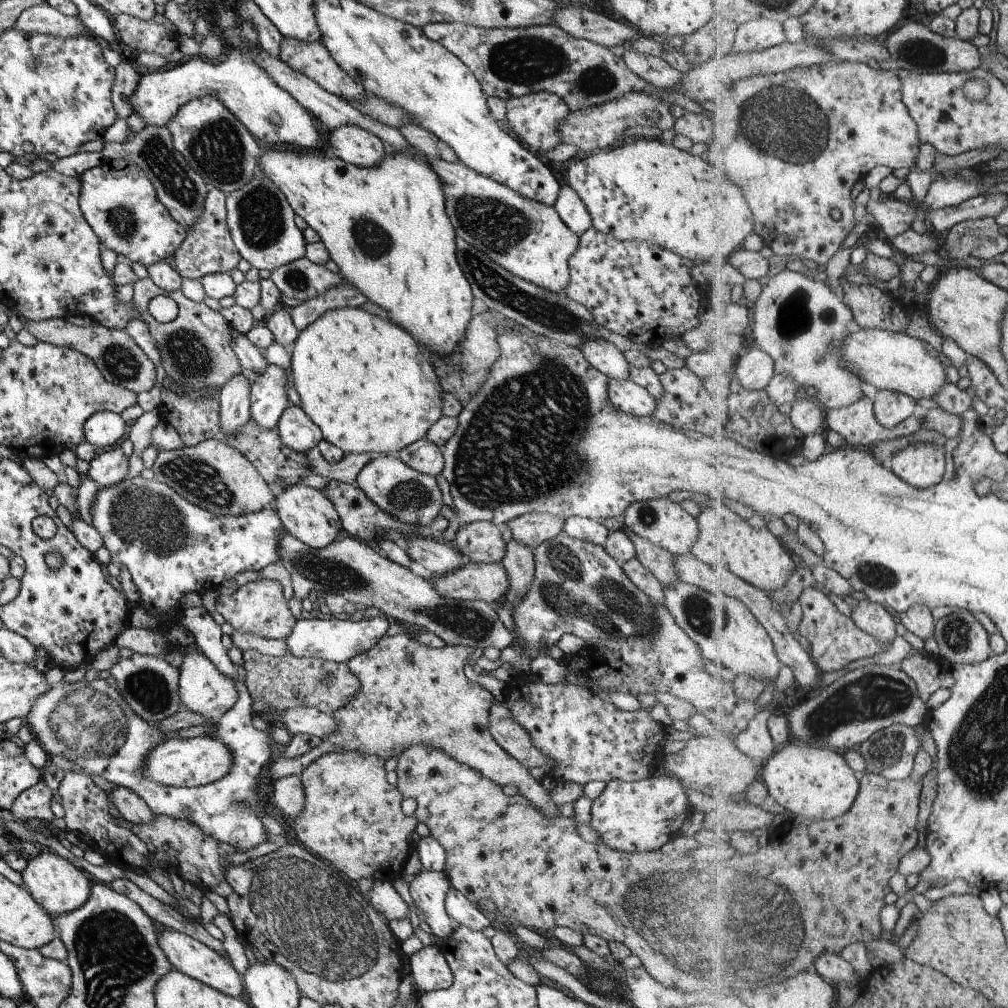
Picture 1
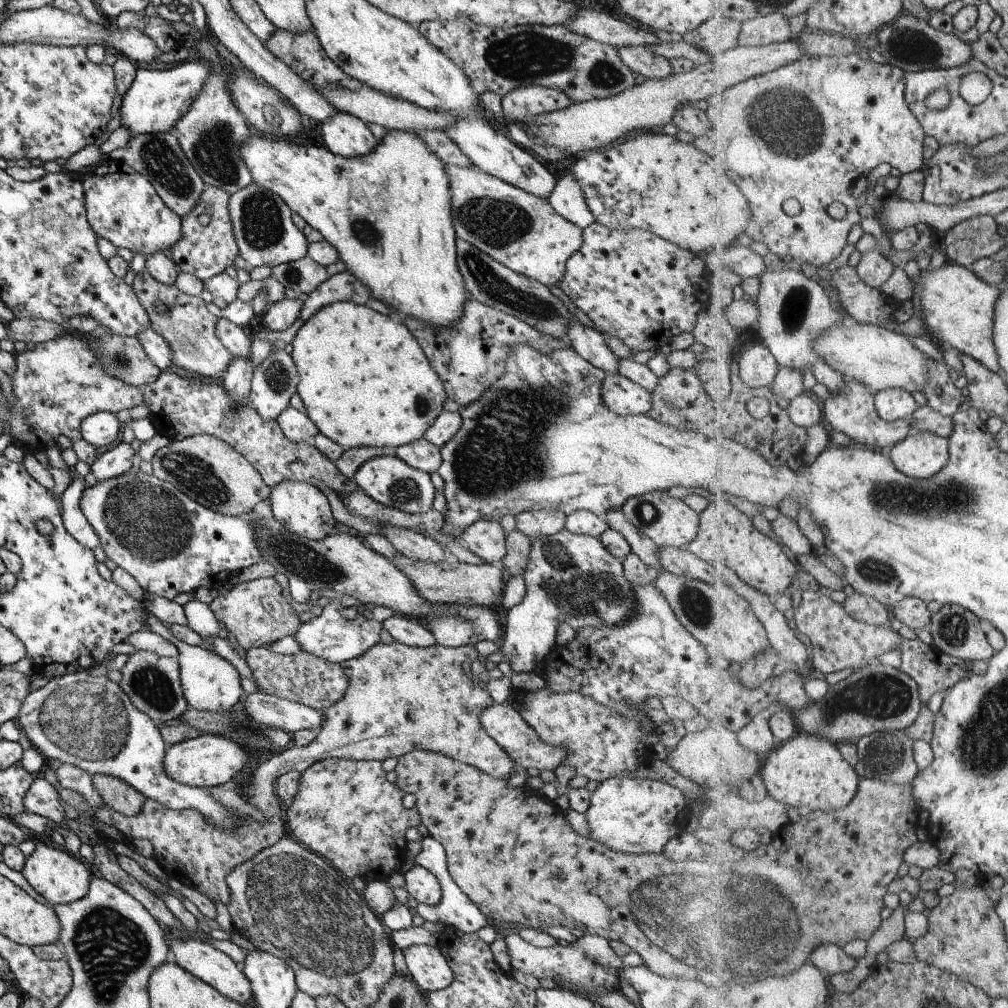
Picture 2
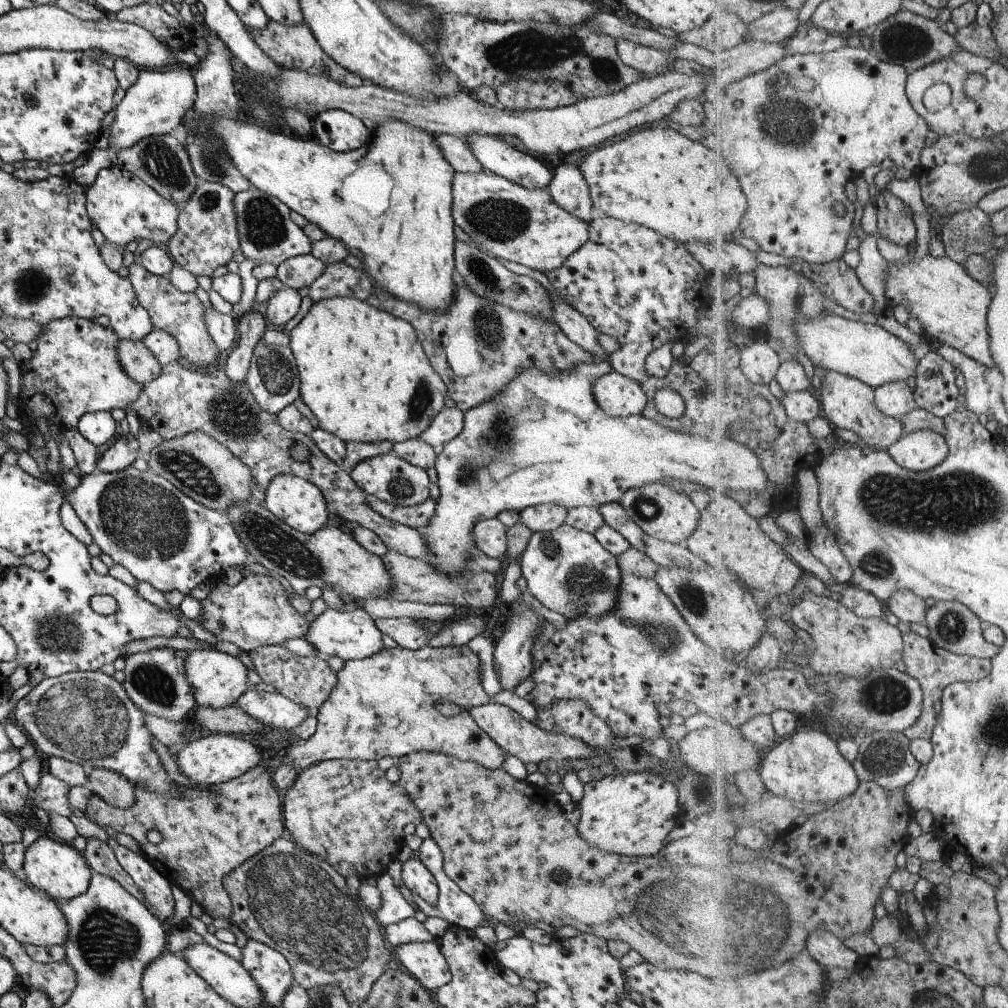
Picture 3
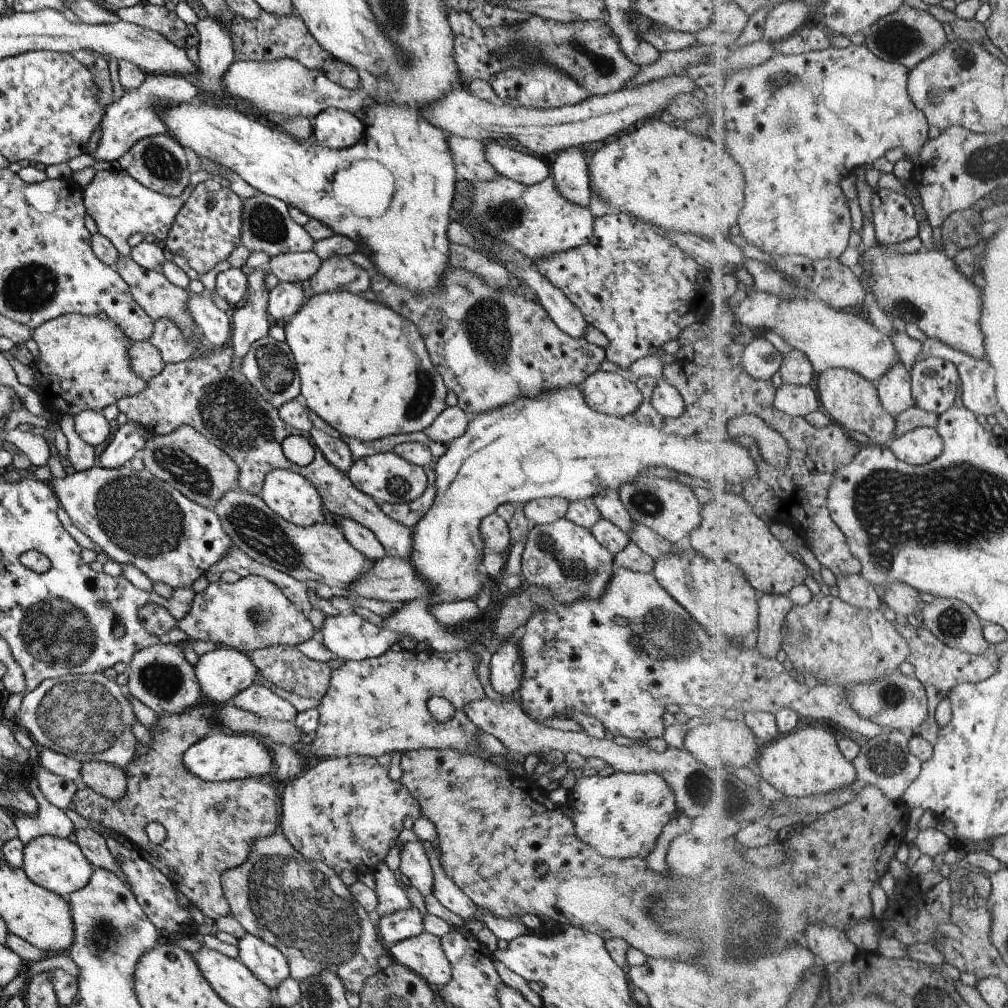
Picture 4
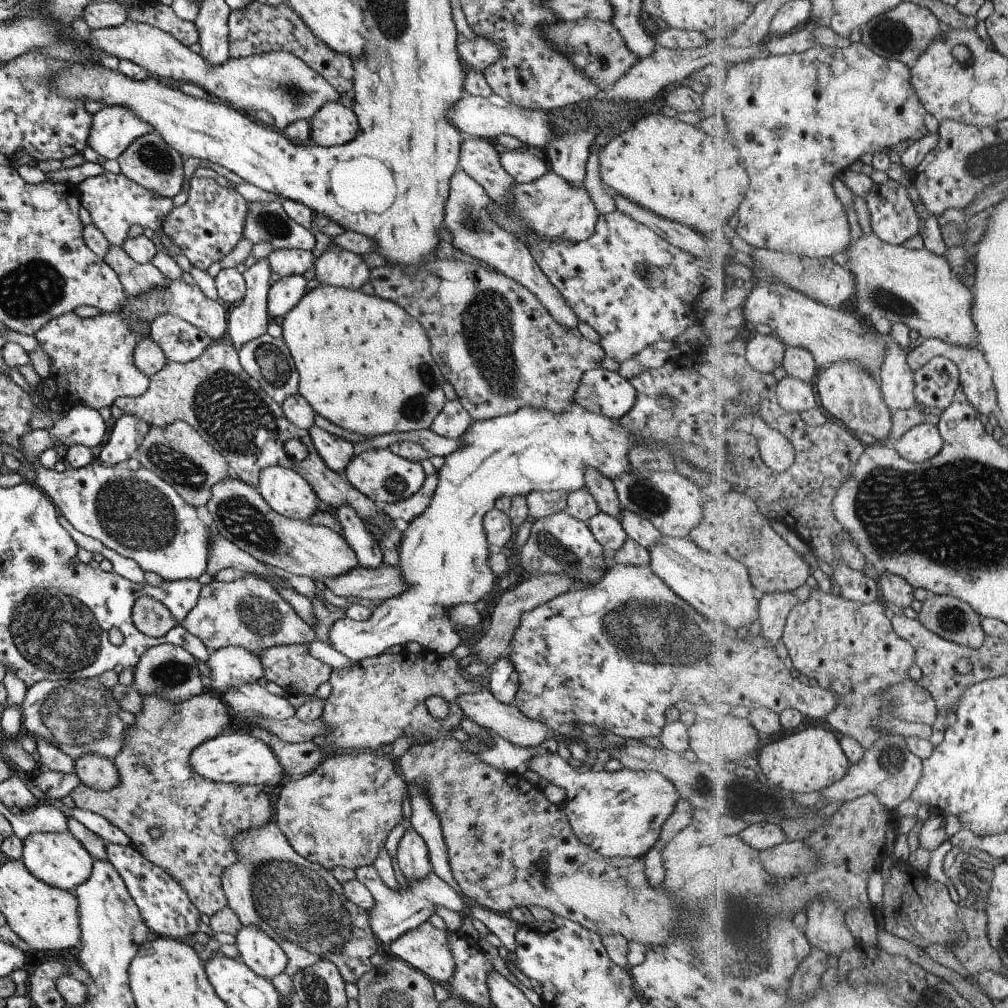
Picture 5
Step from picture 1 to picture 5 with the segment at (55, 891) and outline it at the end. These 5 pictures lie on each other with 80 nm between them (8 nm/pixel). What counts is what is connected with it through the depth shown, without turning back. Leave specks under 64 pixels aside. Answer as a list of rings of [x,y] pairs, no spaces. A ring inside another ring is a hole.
[[[37,832],[29,834],[22,841],[21,862],[25,870],[41,880],[47,886],[55,886],[59,890],[72,892],[89,878],[93,868],[94,860],[83,850],[83,846],[67,832],[63,833],[43,833]]]

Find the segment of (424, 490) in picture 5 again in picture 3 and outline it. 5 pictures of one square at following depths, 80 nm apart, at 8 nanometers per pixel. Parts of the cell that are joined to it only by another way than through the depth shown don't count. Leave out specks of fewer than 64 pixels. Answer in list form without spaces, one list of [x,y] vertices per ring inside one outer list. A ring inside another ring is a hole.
[[[369,495],[365,496],[365,502],[369,504],[373,512],[377,512],[379,516],[405,526],[411,526],[420,533],[427,526],[433,510],[435,510],[434,501],[431,498],[423,500],[419,505],[411,507],[394,506],[387,502],[377,500]]]

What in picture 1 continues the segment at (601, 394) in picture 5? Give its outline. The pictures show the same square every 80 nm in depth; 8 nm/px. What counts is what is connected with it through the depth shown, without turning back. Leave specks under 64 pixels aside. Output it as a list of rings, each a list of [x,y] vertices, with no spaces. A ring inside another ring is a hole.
[[[609,379],[607,396],[615,410],[630,416],[652,416],[655,410],[655,399],[647,390],[637,386],[632,381]]]

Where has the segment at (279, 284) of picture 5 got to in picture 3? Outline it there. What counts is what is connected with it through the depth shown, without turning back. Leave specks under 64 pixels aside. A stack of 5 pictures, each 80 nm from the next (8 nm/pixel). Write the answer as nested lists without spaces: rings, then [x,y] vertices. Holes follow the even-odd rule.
[[[293,288],[277,290],[261,307],[264,319],[273,326],[284,326],[299,311],[300,299],[300,295]]]

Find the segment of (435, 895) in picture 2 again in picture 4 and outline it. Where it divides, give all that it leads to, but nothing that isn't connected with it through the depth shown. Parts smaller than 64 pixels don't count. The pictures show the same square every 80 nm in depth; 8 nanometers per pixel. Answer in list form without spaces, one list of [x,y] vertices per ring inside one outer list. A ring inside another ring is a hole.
[[[420,841],[403,843],[399,852],[399,872],[406,878],[409,886],[415,888],[423,897],[425,909],[430,915],[447,918],[446,911],[433,896],[434,863],[427,847]]]

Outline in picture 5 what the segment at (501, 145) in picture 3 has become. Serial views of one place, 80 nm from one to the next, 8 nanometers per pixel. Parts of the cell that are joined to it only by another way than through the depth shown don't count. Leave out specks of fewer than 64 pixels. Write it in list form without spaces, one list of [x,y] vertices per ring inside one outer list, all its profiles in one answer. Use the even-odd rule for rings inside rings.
[[[527,148],[523,152],[513,149],[498,155],[503,170],[513,178],[515,183],[537,180],[549,170],[545,157]]]

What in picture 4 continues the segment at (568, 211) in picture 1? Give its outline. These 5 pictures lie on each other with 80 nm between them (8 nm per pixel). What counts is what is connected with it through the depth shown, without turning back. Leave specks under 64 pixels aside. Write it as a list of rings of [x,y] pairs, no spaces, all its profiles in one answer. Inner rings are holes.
[[[573,146],[553,154],[551,175],[554,186],[569,202],[588,208],[591,200],[587,163],[582,156],[582,150]]]

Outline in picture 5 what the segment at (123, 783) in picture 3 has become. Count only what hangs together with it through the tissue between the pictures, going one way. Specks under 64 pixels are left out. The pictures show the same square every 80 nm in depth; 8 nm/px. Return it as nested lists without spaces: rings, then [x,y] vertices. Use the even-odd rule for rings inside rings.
[[[83,754],[75,758],[73,765],[74,774],[80,783],[93,790],[109,792],[119,784],[119,776],[112,760],[99,754]]]

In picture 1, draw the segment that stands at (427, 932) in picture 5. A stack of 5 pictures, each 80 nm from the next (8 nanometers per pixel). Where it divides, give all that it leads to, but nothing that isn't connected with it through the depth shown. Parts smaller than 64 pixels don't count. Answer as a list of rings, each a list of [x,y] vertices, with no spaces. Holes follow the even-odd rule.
[[[434,945],[423,946],[408,956],[414,993],[428,993],[447,989],[452,984],[452,973]]]

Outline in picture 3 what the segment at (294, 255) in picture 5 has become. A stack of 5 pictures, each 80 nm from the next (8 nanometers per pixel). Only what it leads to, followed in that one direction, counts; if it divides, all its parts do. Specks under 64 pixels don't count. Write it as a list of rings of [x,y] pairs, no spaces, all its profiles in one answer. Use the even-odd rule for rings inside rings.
[[[310,253],[301,256],[293,256],[283,260],[276,266],[275,277],[287,288],[299,291],[301,288],[308,288],[315,278],[321,276],[325,266]]]

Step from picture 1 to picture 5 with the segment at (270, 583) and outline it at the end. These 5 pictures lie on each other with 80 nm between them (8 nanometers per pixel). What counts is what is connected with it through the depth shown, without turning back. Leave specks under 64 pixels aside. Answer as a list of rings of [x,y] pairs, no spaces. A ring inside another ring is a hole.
[[[243,575],[242,578],[228,583],[213,579],[201,586],[195,606],[185,614],[185,618],[181,620],[181,626],[189,634],[198,638],[209,651],[215,651],[224,646],[238,646],[247,650],[249,654],[257,655],[269,647],[309,643],[315,640],[314,629],[299,618],[299,615],[267,581],[254,575]],[[150,596],[135,600],[131,607],[131,622],[143,635],[153,638],[162,637],[177,624],[169,610]]]

